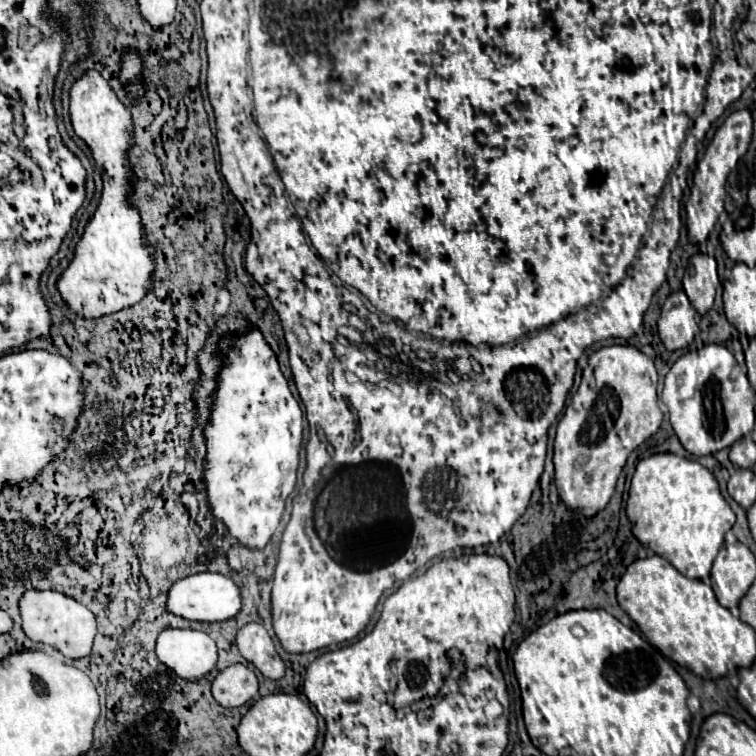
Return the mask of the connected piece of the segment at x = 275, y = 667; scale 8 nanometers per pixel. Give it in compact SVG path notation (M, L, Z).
M260 623L244 625L236 635L236 645L242 657L268 679L282 679L284 677L284 661L276 653L276 647L268 635L268 631Z

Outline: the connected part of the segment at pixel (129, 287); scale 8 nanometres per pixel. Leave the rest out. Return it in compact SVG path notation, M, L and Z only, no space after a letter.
M88 71L72 85L70 119L76 135L88 143L96 163L102 167L104 191L94 217L76 245L72 263L58 281L58 291L70 309L92 319L132 307L148 295L156 269L156 247L148 243L140 211L130 203L134 191L134 183L130 183L130 179L134 181L134 171L128 155L132 147L132 113L98 71Z

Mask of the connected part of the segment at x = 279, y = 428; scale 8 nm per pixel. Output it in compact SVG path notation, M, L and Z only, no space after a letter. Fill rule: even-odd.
M252 329L244 337L236 337L236 343L232 341L232 345L228 345L228 359L218 375L212 421L204 429L204 435L208 443L204 481L208 485L208 499L214 517L220 519L242 545L250 549L262 549L274 535L284 513L286 497L294 491L296 485L298 453L302 441L302 411L288 389L274 351L268 347L258 329Z

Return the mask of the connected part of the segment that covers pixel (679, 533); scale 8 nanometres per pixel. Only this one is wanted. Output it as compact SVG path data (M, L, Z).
M658 453L636 465L628 491L628 519L634 537L656 555L668 559L684 577L710 583L710 569L724 543L724 535L736 523L736 515L722 497L714 475L698 461L674 453Z

